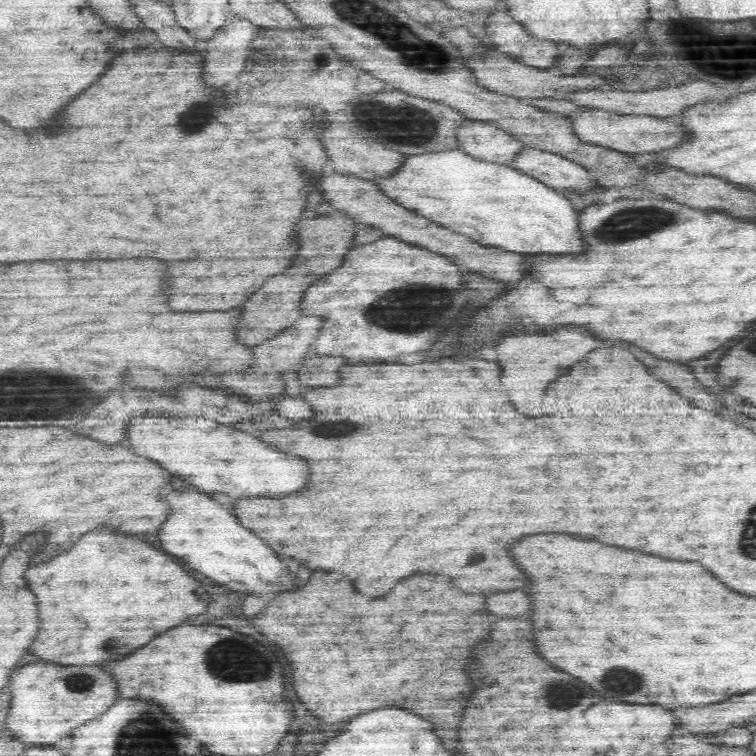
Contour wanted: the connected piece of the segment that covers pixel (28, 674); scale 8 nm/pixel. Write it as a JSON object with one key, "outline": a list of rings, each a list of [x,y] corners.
{"outline":[[[28,664],[18,668],[10,682],[10,710],[4,720],[4,728],[14,740],[24,744],[52,745],[79,725],[95,720],[114,704],[114,692],[110,692],[110,680],[94,666],[44,666]]]}

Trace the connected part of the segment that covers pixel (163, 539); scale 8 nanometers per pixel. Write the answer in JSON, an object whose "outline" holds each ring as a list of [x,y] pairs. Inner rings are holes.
{"outline":[[[160,490],[160,498],[170,506],[168,518],[162,520],[162,526],[156,532],[160,548],[178,558],[186,566],[202,572],[214,582],[228,584],[232,590],[248,590],[254,594],[262,592],[282,592],[290,588],[294,576],[290,576],[280,560],[270,552],[270,548],[256,538],[250,530],[242,528],[234,516],[230,516],[220,504],[200,492],[184,490]]]}

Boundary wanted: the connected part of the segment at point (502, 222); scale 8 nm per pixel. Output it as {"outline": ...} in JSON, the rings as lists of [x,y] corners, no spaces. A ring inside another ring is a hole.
{"outline":[[[457,147],[428,151],[424,152],[424,154],[408,154],[406,158],[402,158],[402,164],[400,166],[396,164],[394,168],[388,173],[383,173],[382,176],[372,177],[371,182],[374,183],[374,186],[378,187],[378,190],[382,191],[382,195],[386,196],[386,198],[400,204],[400,206],[417,215],[423,216],[423,218],[430,218],[430,221],[438,222],[438,224],[442,224],[442,226],[446,226],[450,230],[465,234],[466,237],[470,237],[480,244],[486,244],[486,246],[500,246],[500,248],[506,248],[506,250],[530,252],[530,254],[532,252],[552,252],[552,254],[578,252],[578,231],[574,228],[574,218],[578,213],[573,209],[572,203],[561,192],[538,182],[536,179],[520,171],[514,170],[508,165],[478,160]]]}

